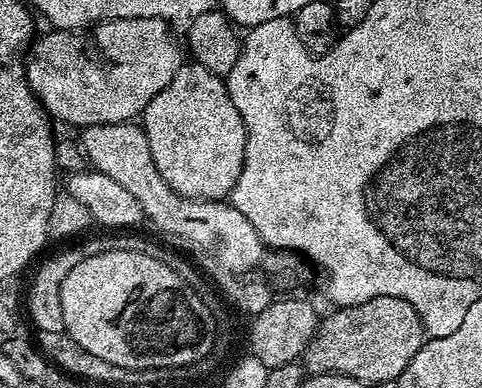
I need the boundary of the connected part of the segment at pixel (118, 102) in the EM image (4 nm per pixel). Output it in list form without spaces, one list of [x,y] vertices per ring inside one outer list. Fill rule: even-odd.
[[[156,18],[104,20],[85,30],[50,30],[47,33],[47,36],[39,35],[29,49],[26,80],[51,118],[66,124],[79,124],[82,130],[94,124],[125,124],[141,117],[148,102],[176,78],[176,70],[180,70],[184,62],[184,52],[182,56],[170,37],[170,25]]]

